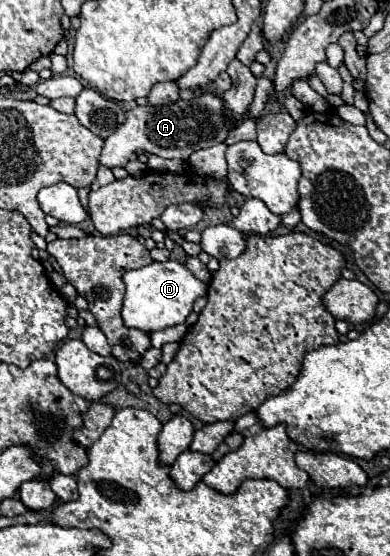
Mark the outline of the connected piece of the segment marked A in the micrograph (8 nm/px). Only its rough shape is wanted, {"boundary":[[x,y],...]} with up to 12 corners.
{"boundary":[[220,95],[136,105],[104,139],[100,163],[142,151],[188,161],[224,143]]}

